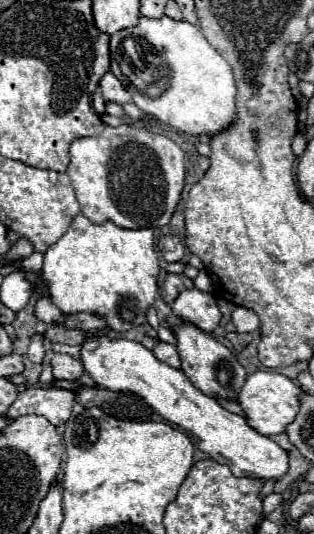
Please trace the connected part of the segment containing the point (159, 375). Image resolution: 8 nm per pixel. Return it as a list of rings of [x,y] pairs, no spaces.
[[[107,335],[87,339],[81,347],[81,361],[97,385],[111,391],[131,391],[143,397],[163,419],[189,431],[197,439],[197,447],[211,459],[229,465],[235,477],[269,481],[281,479],[289,471],[289,453],[285,449],[249,427],[245,417],[229,413],[217,403],[217,399],[193,387],[183,371],[157,361],[155,355],[141,343],[129,339],[109,339]]]

